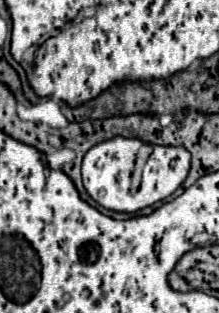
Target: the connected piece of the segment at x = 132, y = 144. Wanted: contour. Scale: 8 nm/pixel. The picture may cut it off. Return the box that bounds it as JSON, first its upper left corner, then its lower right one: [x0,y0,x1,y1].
[82,138,190,212]

